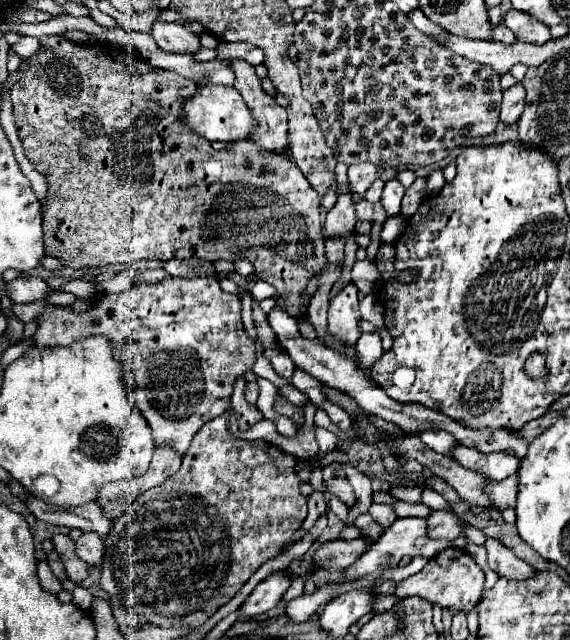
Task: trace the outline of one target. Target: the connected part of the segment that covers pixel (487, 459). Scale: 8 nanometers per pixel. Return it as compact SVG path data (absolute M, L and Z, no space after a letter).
M457 445L451 457L455 457L465 469L483 473L495 481L501 481L519 469L519 461L513 453L477 453L477 449Z

